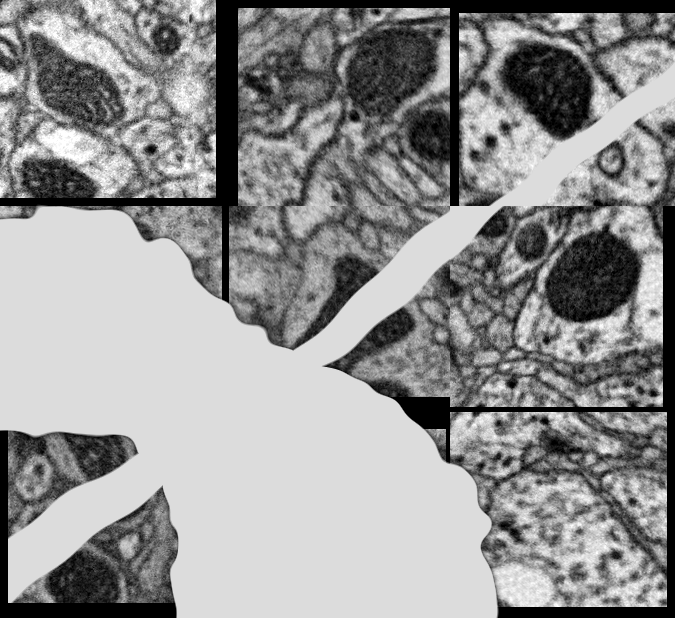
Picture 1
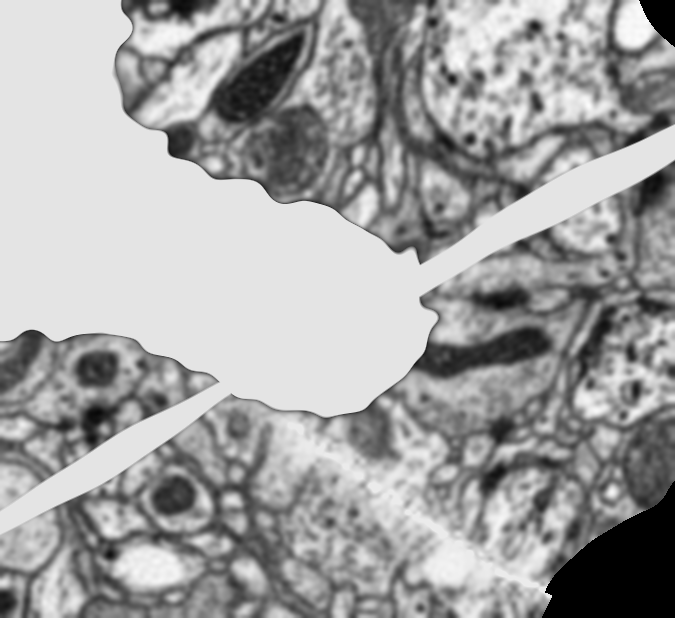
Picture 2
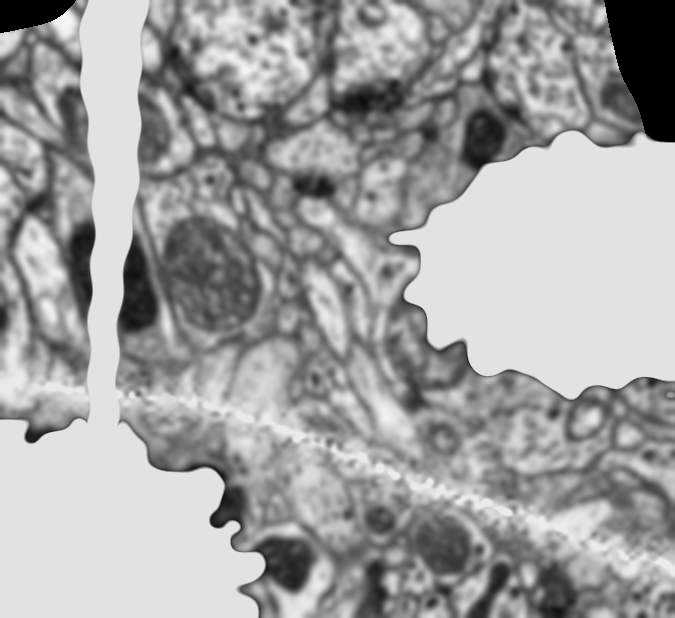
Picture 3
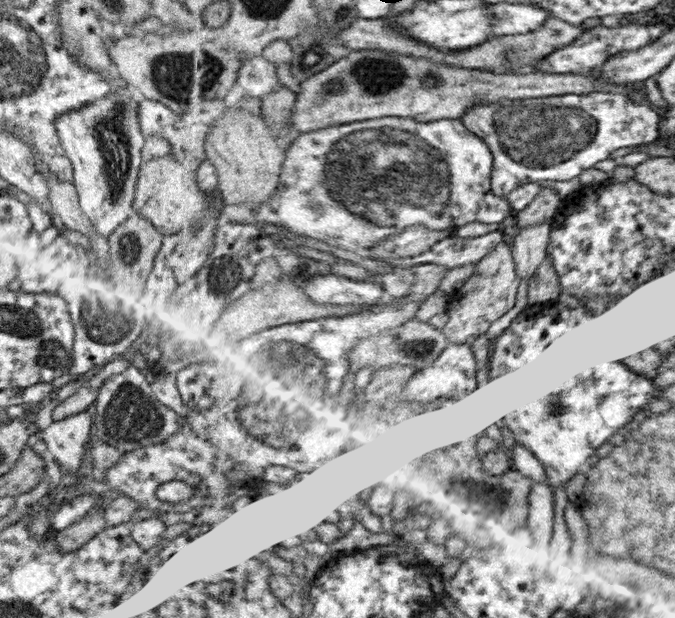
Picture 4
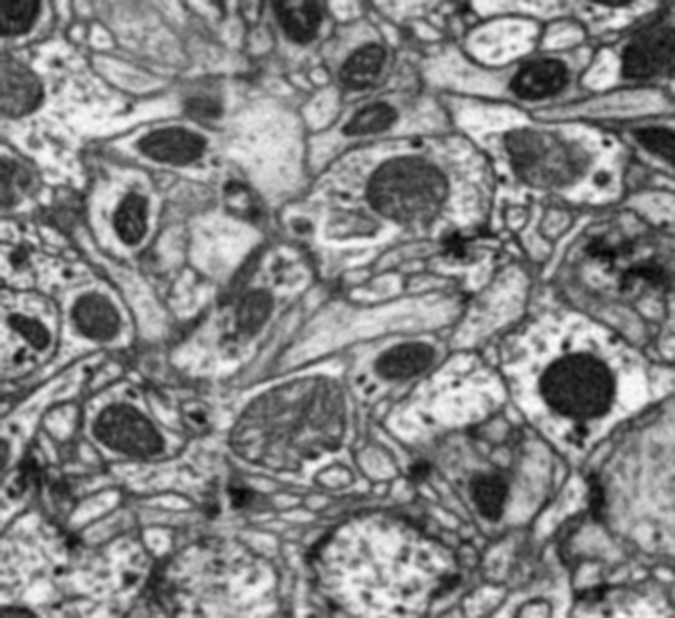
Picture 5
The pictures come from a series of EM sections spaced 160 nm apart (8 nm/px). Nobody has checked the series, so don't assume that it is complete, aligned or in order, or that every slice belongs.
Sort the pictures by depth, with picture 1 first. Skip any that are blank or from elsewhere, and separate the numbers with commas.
1, 2, 3, 4, 5

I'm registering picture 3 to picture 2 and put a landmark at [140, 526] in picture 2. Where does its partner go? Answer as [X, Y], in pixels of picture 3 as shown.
[464, 589]

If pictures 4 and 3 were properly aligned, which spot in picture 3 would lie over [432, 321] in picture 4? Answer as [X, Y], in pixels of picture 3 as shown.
[356, 199]

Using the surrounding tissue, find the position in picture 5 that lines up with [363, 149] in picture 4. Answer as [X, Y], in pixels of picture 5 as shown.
[393, 167]

